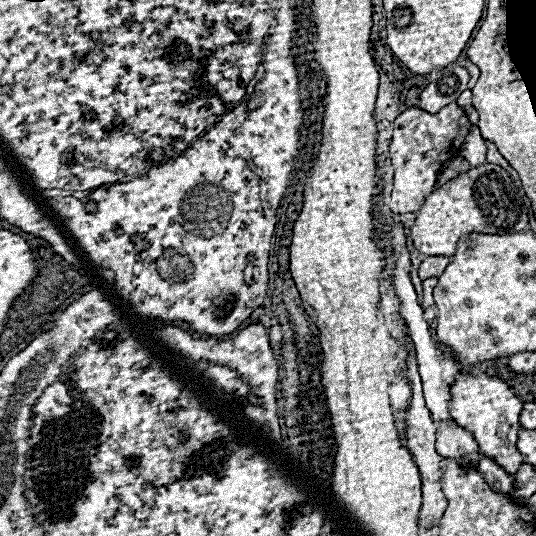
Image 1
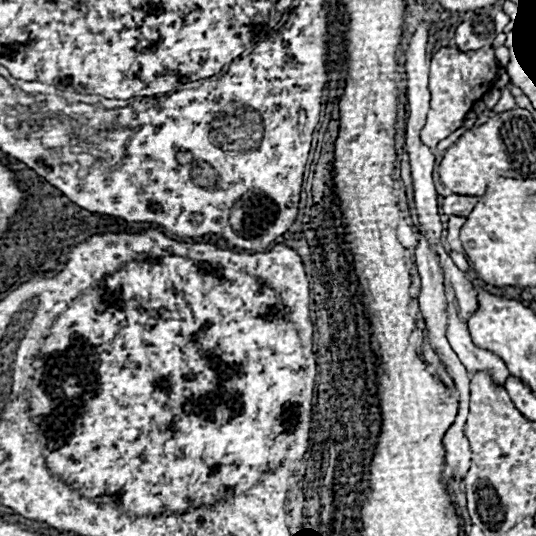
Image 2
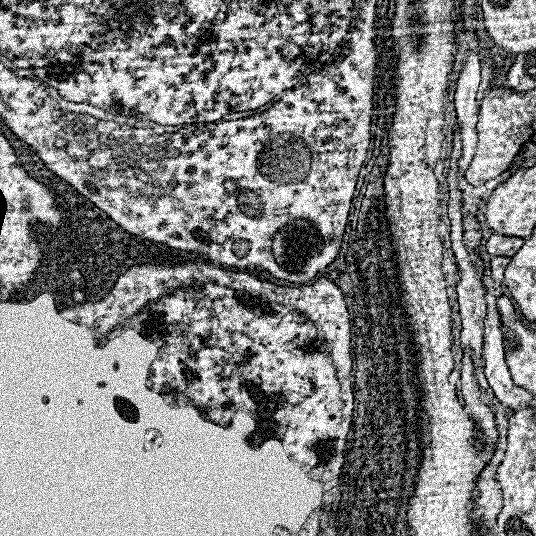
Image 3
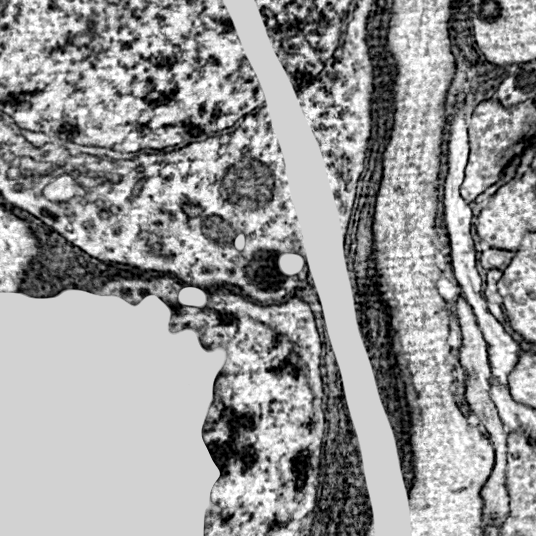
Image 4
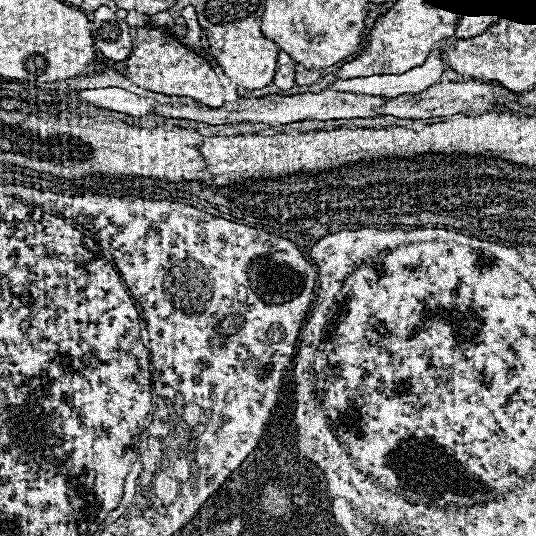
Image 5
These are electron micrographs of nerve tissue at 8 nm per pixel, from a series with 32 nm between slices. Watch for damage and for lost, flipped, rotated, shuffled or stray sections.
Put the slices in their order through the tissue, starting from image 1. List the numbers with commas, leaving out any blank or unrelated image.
1, 4, 2, 3, 5

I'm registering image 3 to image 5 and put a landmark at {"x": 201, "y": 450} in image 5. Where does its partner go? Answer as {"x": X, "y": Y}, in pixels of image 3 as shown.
{"x": 120, "y": 178}

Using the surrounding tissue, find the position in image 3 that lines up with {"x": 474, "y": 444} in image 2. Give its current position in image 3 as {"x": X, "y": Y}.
{"x": 510, "y": 484}

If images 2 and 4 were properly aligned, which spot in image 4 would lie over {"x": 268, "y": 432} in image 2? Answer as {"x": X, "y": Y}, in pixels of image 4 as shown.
{"x": 277, "y": 485}

